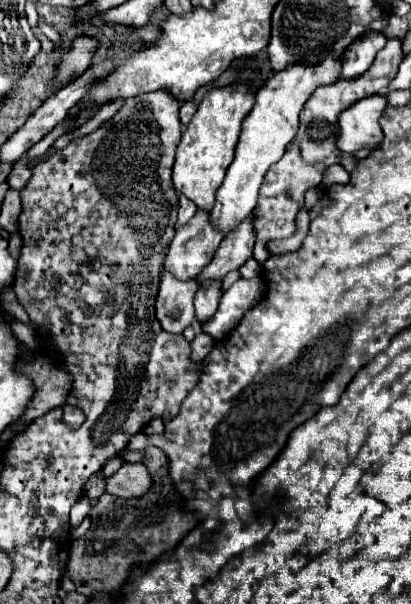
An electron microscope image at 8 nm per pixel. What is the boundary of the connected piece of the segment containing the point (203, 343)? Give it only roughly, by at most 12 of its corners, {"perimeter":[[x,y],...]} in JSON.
{"perimeter":[[198,331],[192,345],[192,361],[202,361],[216,341]]}

